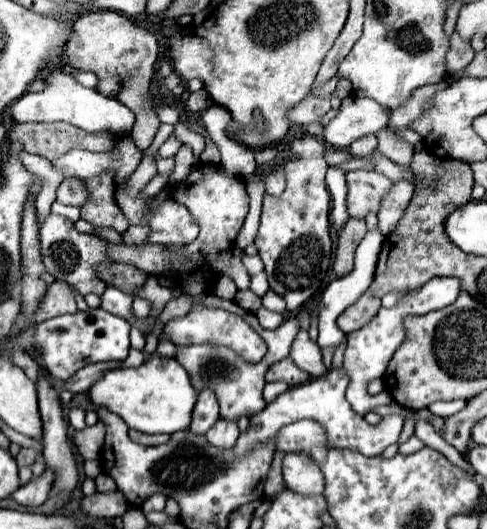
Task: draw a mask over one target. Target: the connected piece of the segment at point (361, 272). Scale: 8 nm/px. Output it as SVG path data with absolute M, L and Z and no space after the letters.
M370 230L370 232L366 232L364 240L360 242L360 246L358 246L358 250L356 250L354 270L352 270L348 276L340 278L340 280L332 280L332 282L326 286L326 290L324 290L324 294L322 294L322 300L320 300L322 304L318 304L318 330L320 330L318 344L320 344L320 348L324 348L324 346L338 346L338 344L344 340L344 332L338 328L336 318L338 318L348 306L352 306L352 304L364 294L364 290L368 290L368 286L372 284L374 272L376 272L378 254L380 254L380 248L382 248L382 242L384 242L384 238L382 238L380 230Z

